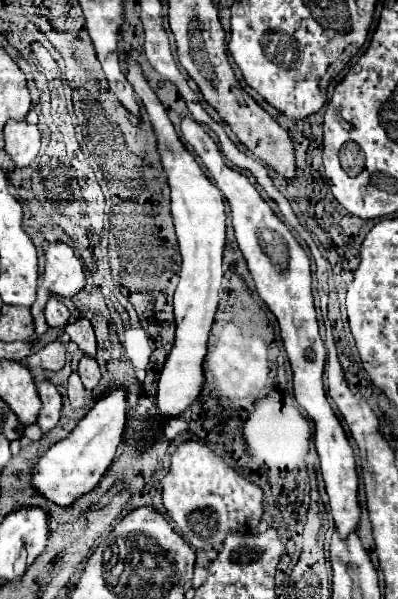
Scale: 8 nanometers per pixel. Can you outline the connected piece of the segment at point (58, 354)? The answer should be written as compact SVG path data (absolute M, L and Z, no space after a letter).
M54 340L50 344L46 344L44 348L36 350L34 354L30 354L30 358L26 358L26 366L28 368L44 368L44 370L60 370L64 366L64 344L60 340Z

